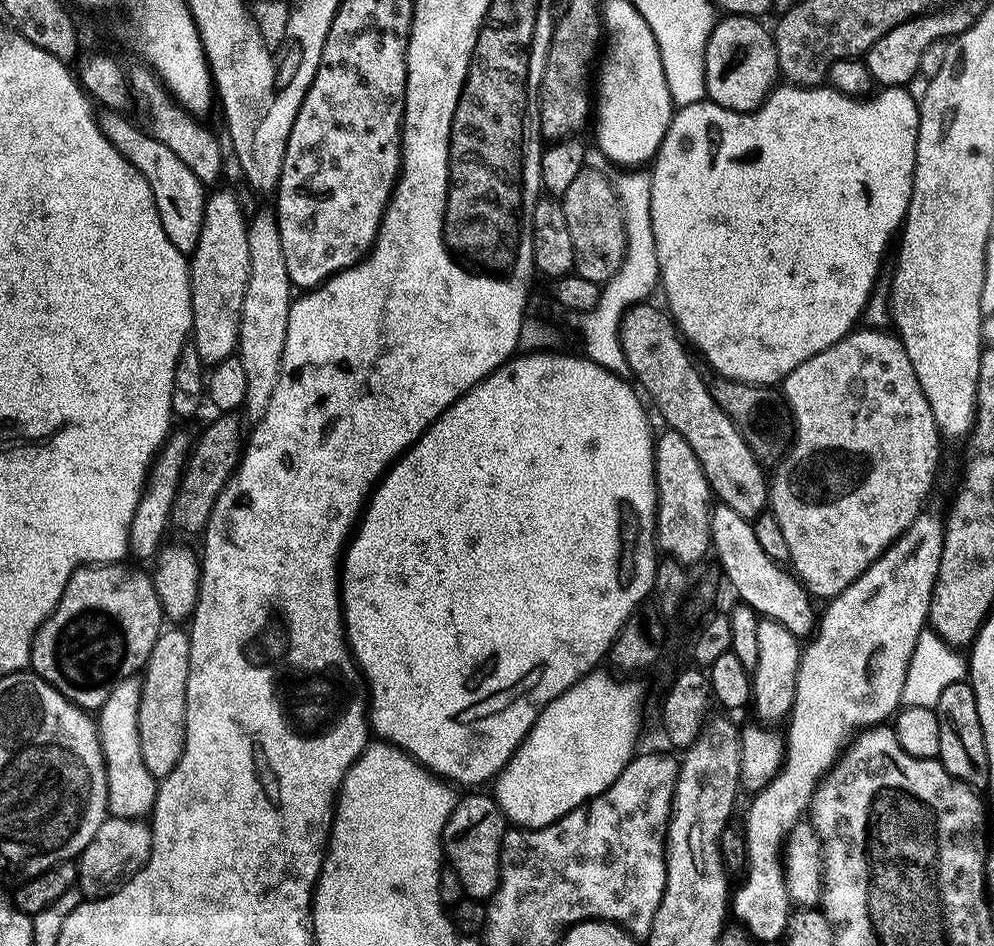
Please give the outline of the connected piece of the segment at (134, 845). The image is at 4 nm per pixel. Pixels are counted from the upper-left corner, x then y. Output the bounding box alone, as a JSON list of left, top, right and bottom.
[76,817,153,899]

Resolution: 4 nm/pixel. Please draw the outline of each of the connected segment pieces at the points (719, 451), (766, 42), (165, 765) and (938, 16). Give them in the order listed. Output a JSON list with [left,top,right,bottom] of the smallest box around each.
[[620,302,770,521],[704,14,781,112],[138,626,190,781],[862,3,978,88]]

